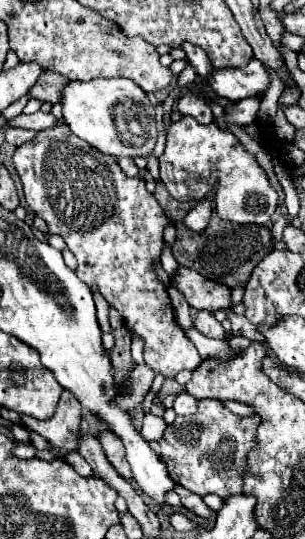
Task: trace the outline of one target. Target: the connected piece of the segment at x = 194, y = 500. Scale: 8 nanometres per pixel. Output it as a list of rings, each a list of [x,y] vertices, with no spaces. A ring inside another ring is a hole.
[[[175,486],[175,492],[179,494],[181,504],[183,504],[187,510],[191,510],[191,512],[195,512],[197,516],[203,516],[203,518],[215,518],[215,512],[211,512],[211,510],[203,504],[201,496],[193,494],[191,490],[185,490],[183,486]]]

